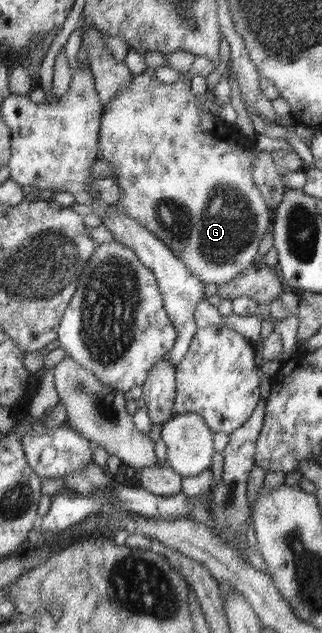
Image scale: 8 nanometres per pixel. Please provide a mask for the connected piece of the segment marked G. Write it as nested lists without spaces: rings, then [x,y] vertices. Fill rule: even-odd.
[[[189,71],[181,73],[184,73],[186,79],[180,79],[174,84],[162,84],[162,81],[158,80],[153,74],[141,73],[135,76],[130,88],[122,88],[122,91],[118,92],[114,99],[106,104],[106,114],[101,121],[98,156],[99,160],[106,160],[116,168],[114,179],[116,179],[123,196],[114,206],[123,207],[126,215],[137,220],[141,225],[145,225],[150,232],[165,241],[173,249],[176,256],[185,262],[190,272],[193,272],[194,275],[201,278],[202,281],[206,281],[206,283],[219,286],[229,283],[232,279],[237,279],[242,273],[248,271],[250,264],[254,262],[254,256],[258,254],[258,242],[268,232],[268,226],[270,226],[270,210],[268,210],[269,206],[266,206],[268,202],[264,202],[265,198],[262,198],[264,194],[260,194],[258,188],[252,182],[254,161],[256,161],[257,157],[257,152],[254,148],[256,147],[257,135],[252,138],[240,137],[237,131],[229,124],[222,126],[222,132],[210,132],[210,130],[216,128],[214,118],[212,118],[212,114],[201,112],[198,106],[198,92],[194,92],[194,88],[191,87],[190,83],[193,74]],[[248,149],[254,150],[254,153],[249,154]]]

